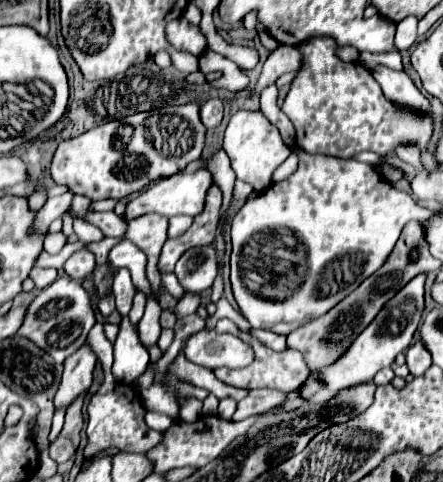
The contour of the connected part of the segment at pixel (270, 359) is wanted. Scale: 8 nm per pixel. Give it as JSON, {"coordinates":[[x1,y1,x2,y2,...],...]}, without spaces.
{"coordinates":[[220,319,220,321,216,323,216,331,218,331,218,333,230,333,230,335,240,337,240,339,246,341,246,343,254,349,254,353,256,353,254,363,252,363,250,367,246,367,246,369,240,369,240,371,232,371,232,369,226,369,226,367,214,369,214,375,216,375,220,381,224,381,224,383,228,383,228,385,234,385,234,387,242,387,242,389,268,387,268,389,278,389,278,391,282,391,282,393,290,393,290,391,298,389,298,387,306,381,308,369,306,369,306,363,304,363,304,357,302,357,300,351,290,349,290,347,284,349,284,351,274,351,274,349,262,345,262,343,260,343,258,339,254,339,250,333,238,329,236,323,232,323,230,319]]}

